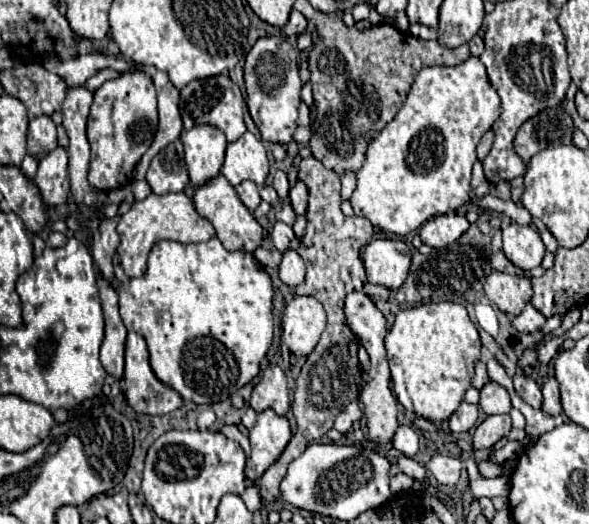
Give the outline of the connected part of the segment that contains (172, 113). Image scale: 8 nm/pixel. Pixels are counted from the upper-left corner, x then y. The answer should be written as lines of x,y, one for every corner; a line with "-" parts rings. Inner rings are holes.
149,67
149,75
157,87
157,97
159,97
159,129
157,129
153,145
141,157
139,165
135,167
135,179
145,179
151,159
159,153
159,149
179,139
183,131
181,113
179,113
179,89
171,85
169,77
163,71
155,71
155,67

